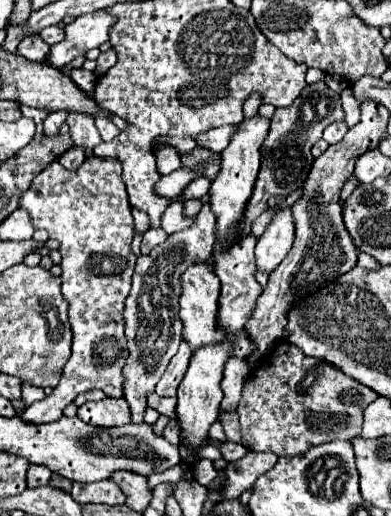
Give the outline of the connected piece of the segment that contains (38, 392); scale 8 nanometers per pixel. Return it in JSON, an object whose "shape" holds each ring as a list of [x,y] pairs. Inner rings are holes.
{"shape":[[[23,383],[23,403],[31,405],[39,399],[45,399],[45,391],[41,387],[35,387],[31,383]]]}

